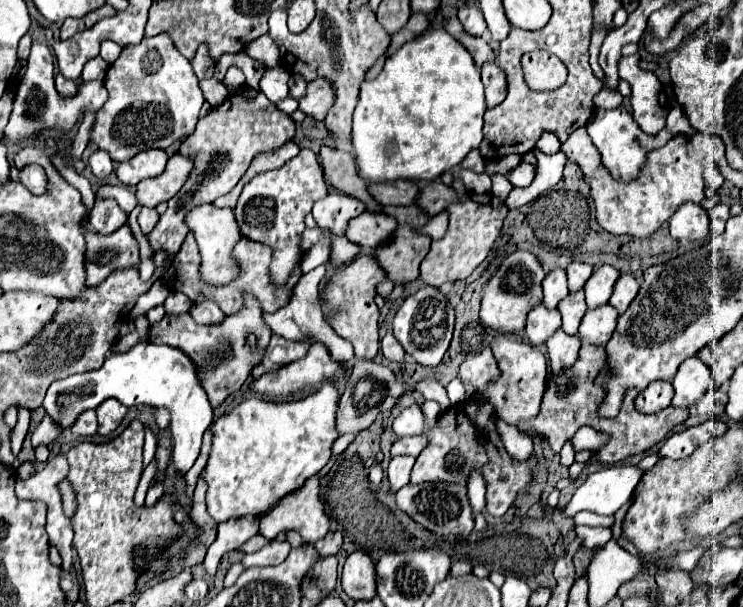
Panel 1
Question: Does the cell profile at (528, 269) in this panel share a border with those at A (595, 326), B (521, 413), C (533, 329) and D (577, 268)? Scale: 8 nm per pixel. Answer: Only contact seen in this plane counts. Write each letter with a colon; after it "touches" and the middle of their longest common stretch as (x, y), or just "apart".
A: apart
B: touches (503, 333)
C: touches (528, 313)
D: apart

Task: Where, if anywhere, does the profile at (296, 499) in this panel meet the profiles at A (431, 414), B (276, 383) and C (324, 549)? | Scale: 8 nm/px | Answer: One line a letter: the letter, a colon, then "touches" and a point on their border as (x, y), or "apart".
A: apart
B: apart
C: touches (322, 537)

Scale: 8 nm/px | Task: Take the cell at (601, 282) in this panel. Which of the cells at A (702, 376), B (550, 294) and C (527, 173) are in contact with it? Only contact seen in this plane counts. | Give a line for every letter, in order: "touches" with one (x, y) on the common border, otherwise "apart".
A: apart
B: apart
C: apart

